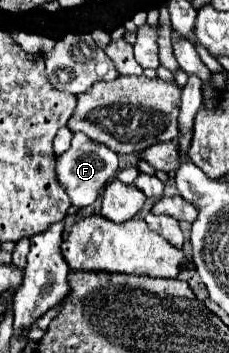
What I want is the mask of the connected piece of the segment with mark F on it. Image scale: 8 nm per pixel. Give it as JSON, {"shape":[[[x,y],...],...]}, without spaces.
{"shape":[[[80,132],[74,134],[74,142],[72,142],[70,150],[56,158],[58,182],[60,182],[60,186],[64,186],[68,198],[72,200],[72,206],[76,206],[76,208],[90,206],[98,198],[102,186],[106,186],[106,182],[114,176],[116,168],[118,168],[116,152],[112,152],[108,146],[94,142],[92,138],[88,138],[86,134],[80,134]]]}

